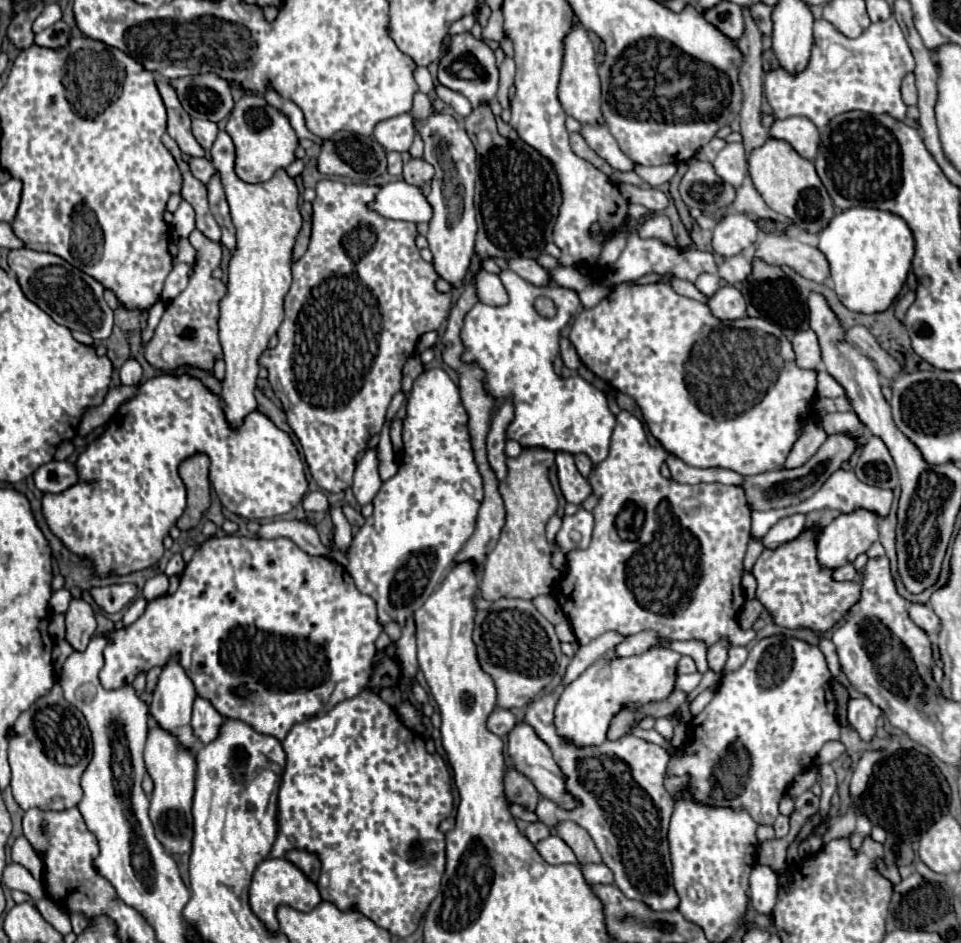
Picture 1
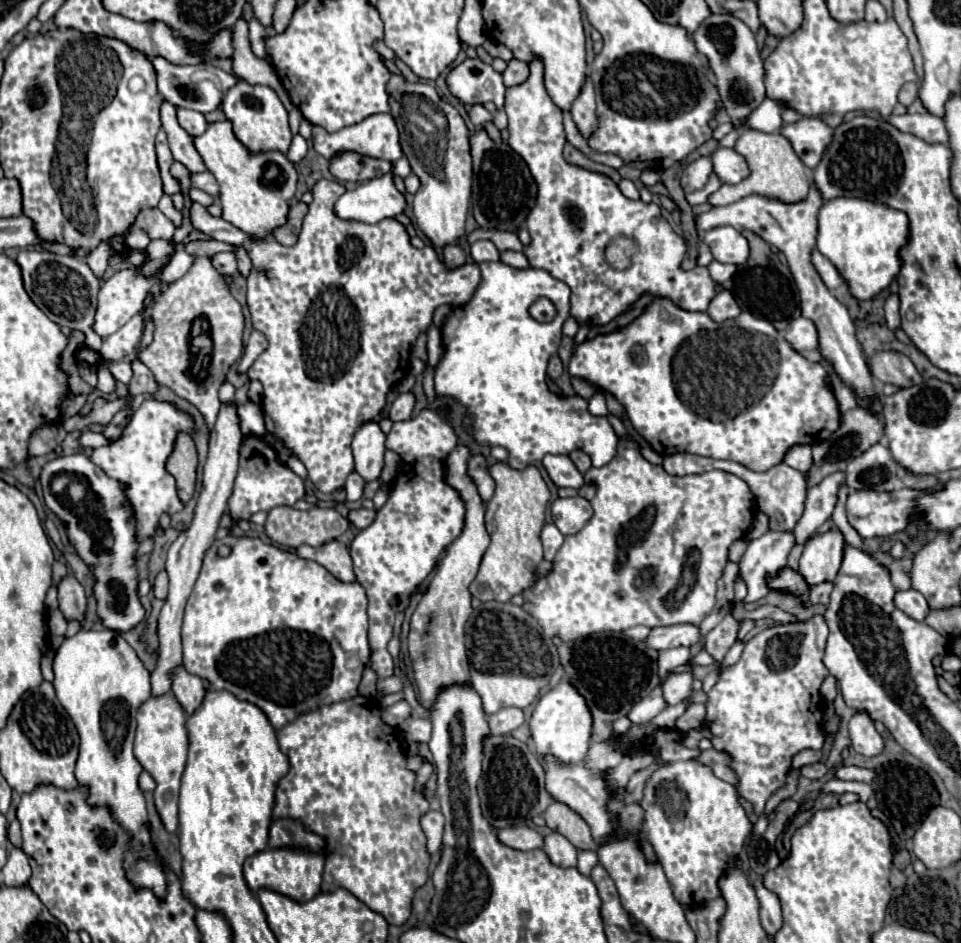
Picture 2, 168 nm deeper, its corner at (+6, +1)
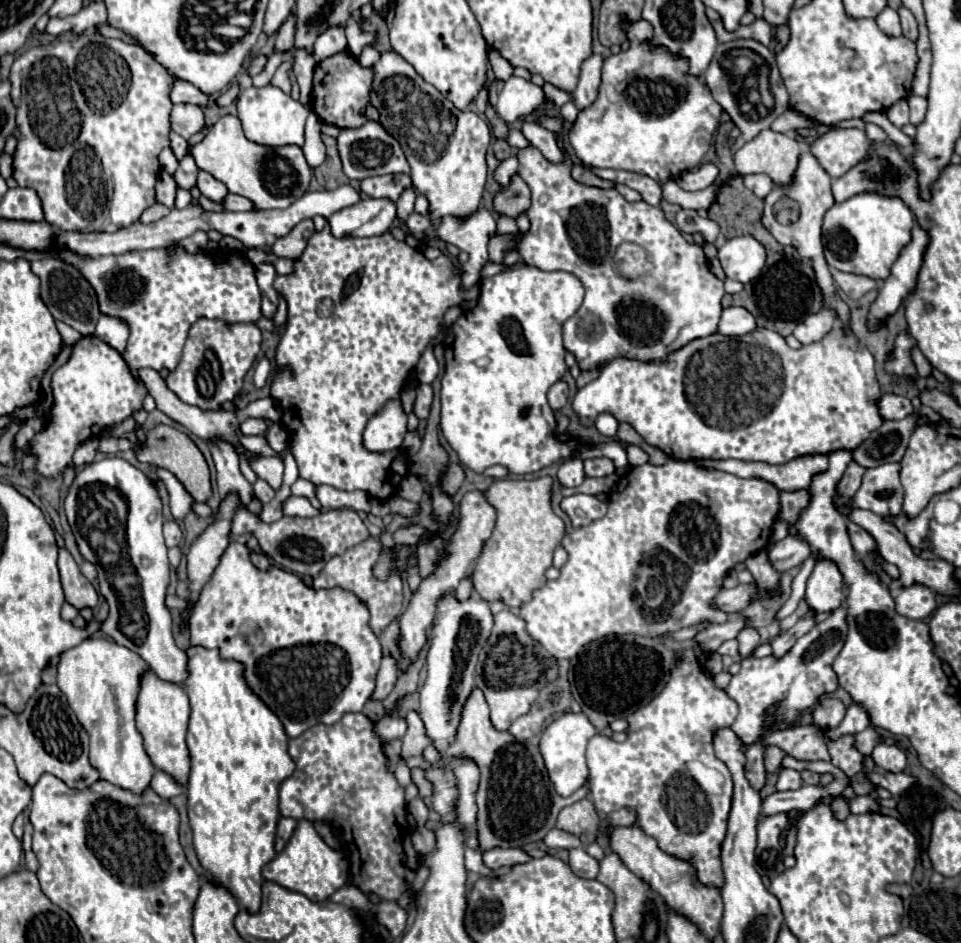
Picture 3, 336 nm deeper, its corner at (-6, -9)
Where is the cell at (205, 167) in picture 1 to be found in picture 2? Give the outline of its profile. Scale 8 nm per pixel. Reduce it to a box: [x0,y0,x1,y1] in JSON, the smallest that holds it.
[190,170,218,198]

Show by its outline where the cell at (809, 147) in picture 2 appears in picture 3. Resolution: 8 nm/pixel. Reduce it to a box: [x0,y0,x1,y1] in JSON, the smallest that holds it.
[810,128,872,178]

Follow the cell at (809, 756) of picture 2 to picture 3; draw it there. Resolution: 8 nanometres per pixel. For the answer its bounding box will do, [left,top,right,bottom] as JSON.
[776,768,804,790]

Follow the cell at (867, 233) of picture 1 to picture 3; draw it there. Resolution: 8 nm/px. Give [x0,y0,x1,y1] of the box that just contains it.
[822,192,914,280]

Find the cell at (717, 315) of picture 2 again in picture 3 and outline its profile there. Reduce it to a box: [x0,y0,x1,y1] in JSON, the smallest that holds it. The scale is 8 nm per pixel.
[718,306,756,336]

